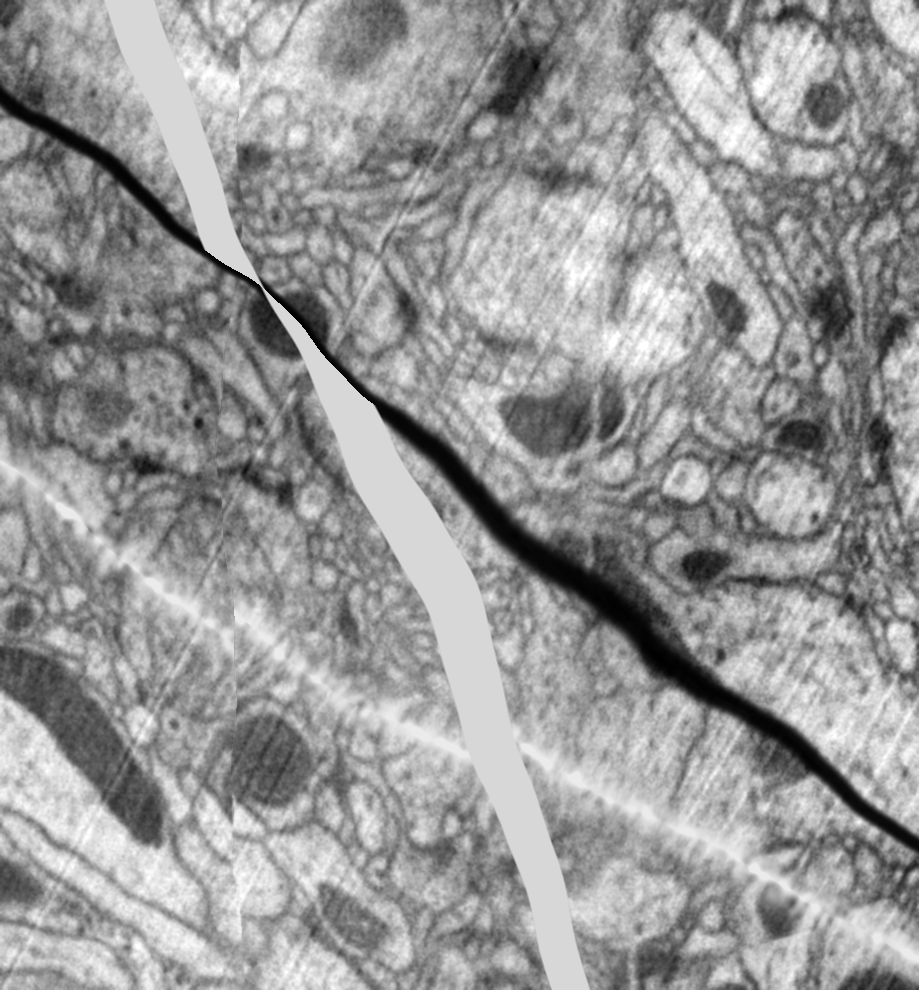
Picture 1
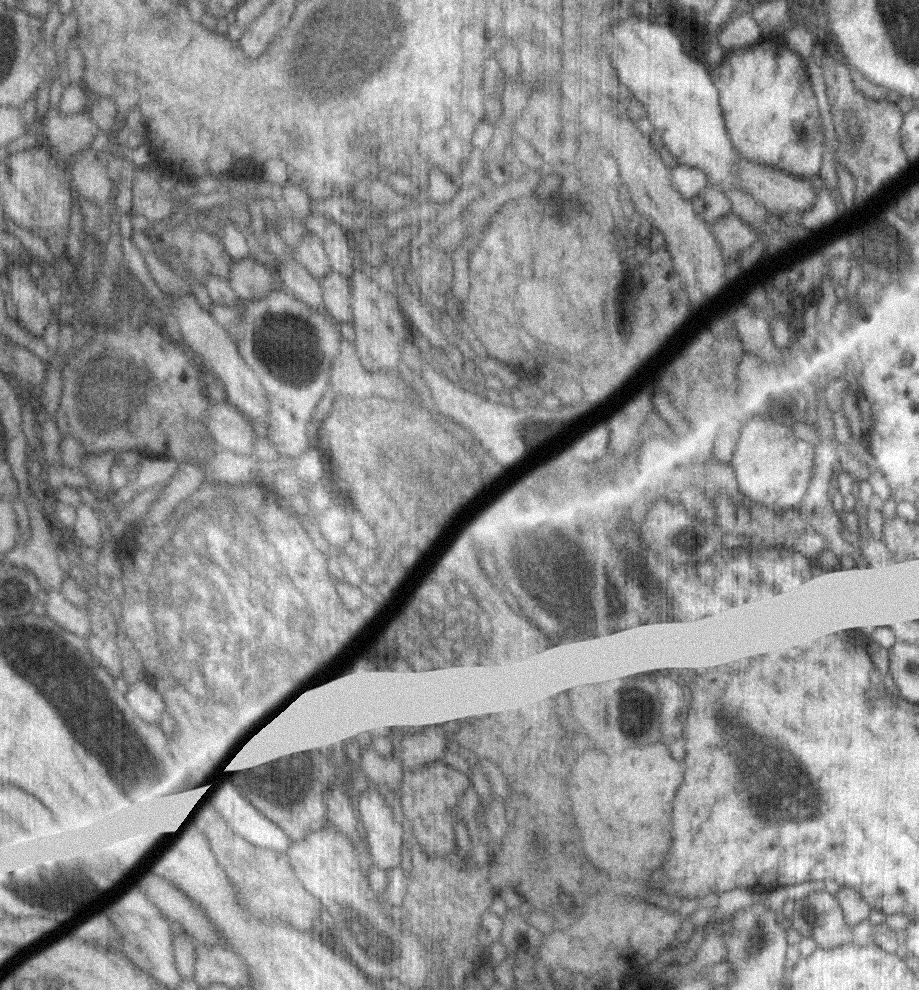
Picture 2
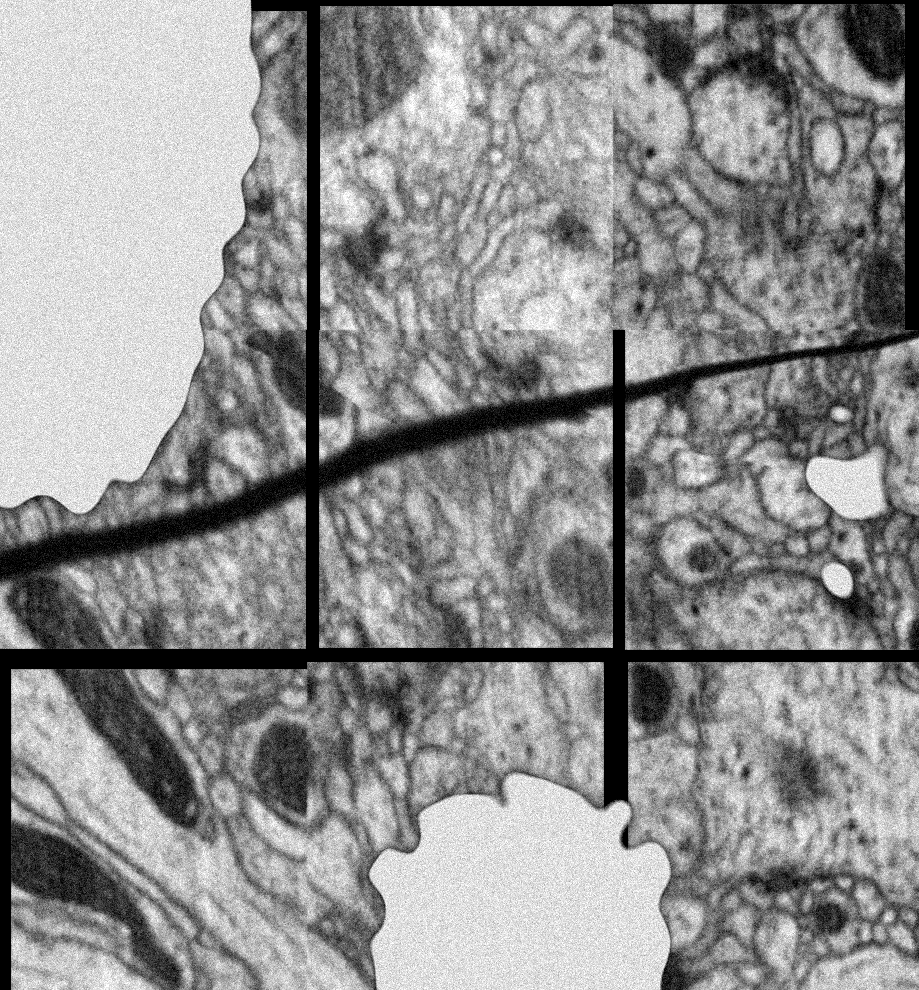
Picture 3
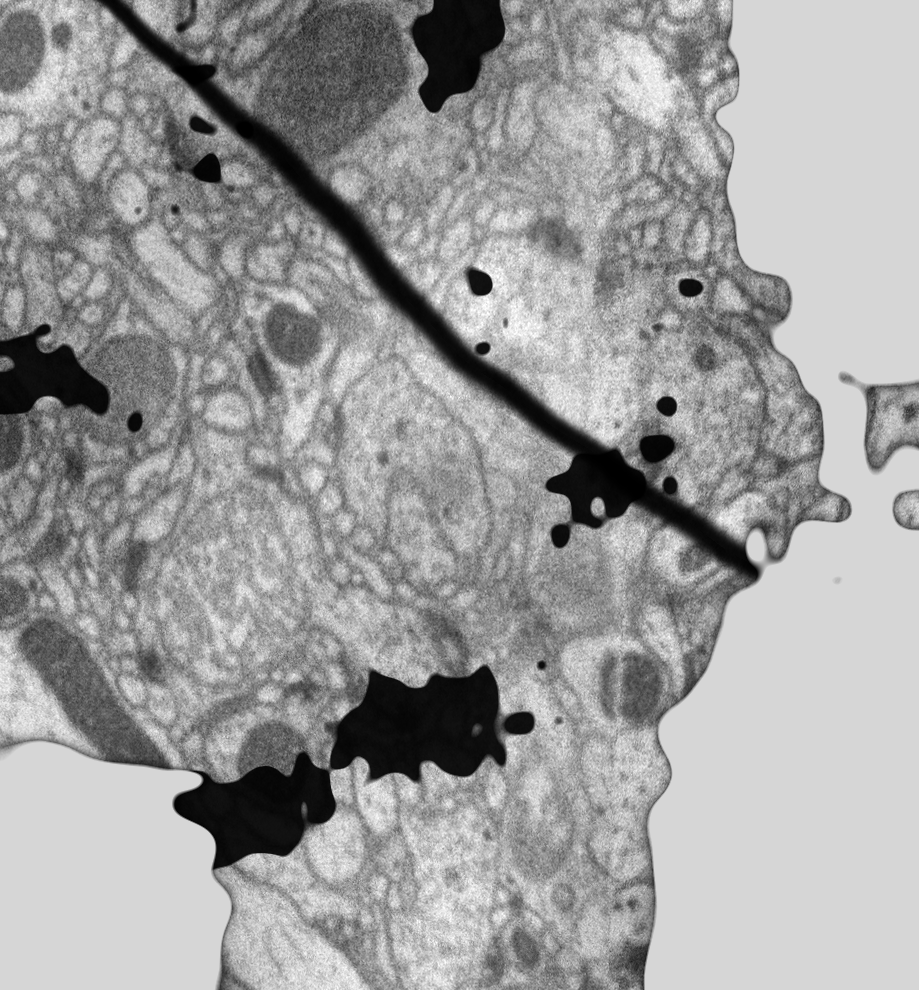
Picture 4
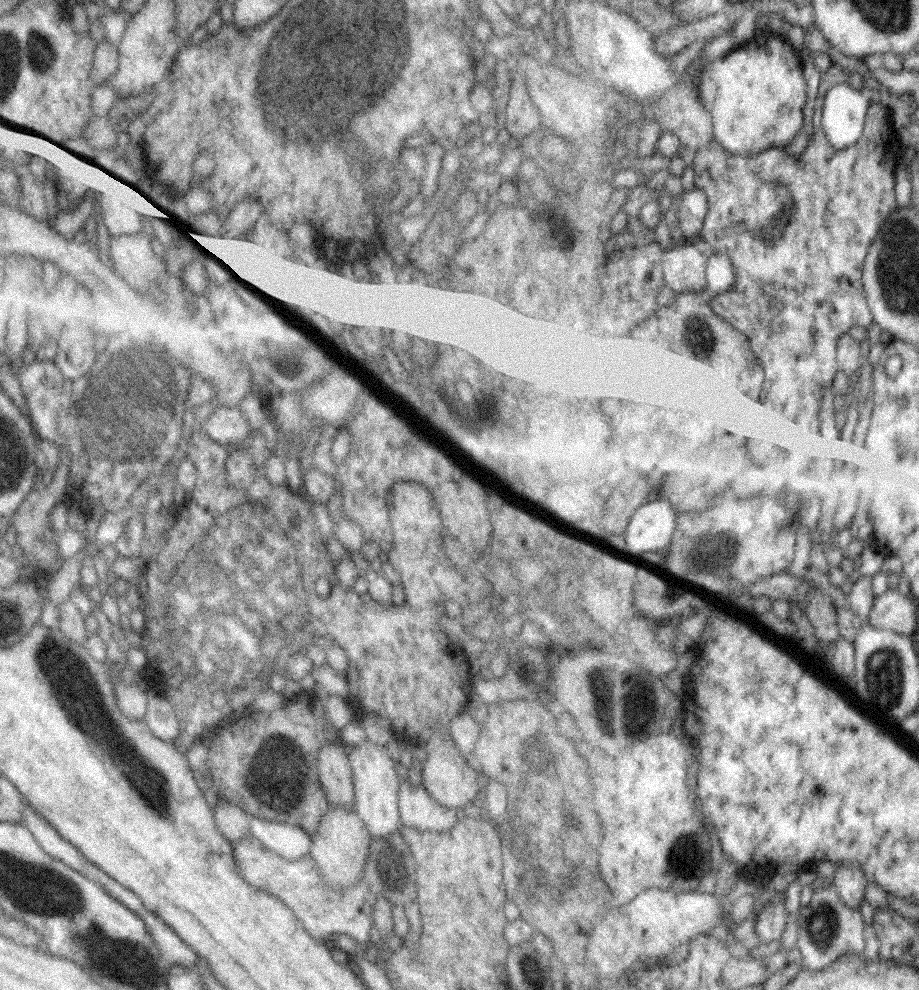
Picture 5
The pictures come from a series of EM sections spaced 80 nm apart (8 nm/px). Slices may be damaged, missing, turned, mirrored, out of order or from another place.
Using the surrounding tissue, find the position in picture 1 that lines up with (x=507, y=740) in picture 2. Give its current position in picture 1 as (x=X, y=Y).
(x=527, y=688)

